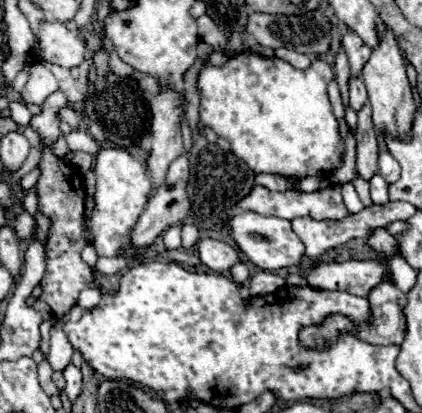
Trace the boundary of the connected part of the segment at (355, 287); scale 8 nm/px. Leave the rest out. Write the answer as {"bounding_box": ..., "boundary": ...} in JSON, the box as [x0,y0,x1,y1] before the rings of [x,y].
{"bounding_box":[306,261,384,297],"boundary":[[[378,261],[318,263],[308,269],[306,283],[316,289],[336,289],[366,297],[370,289],[382,281],[384,273],[384,263]]]}

